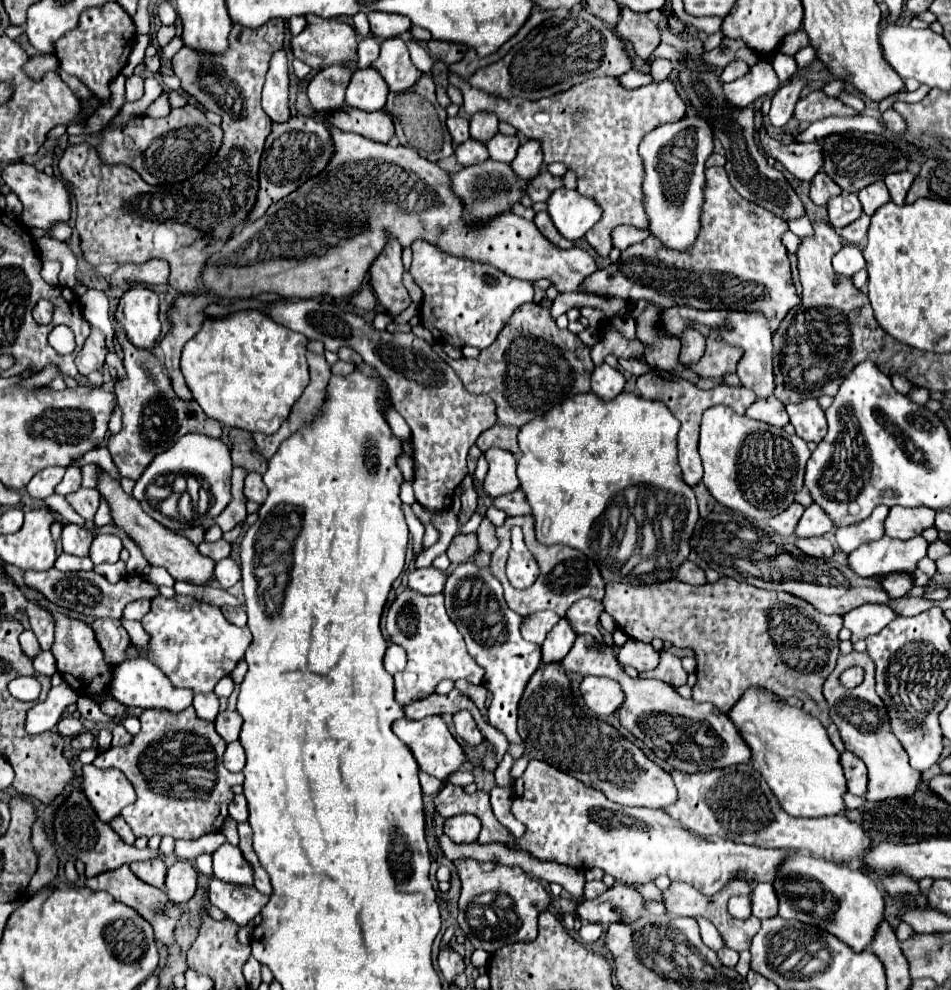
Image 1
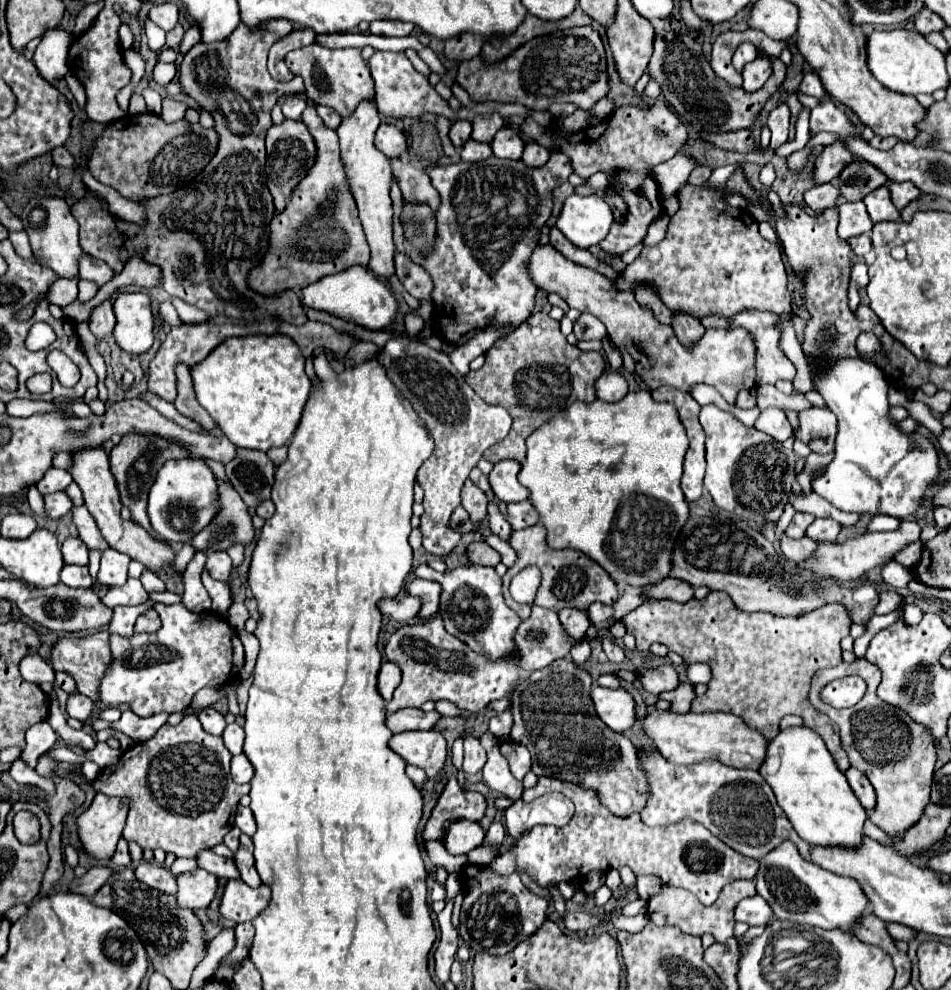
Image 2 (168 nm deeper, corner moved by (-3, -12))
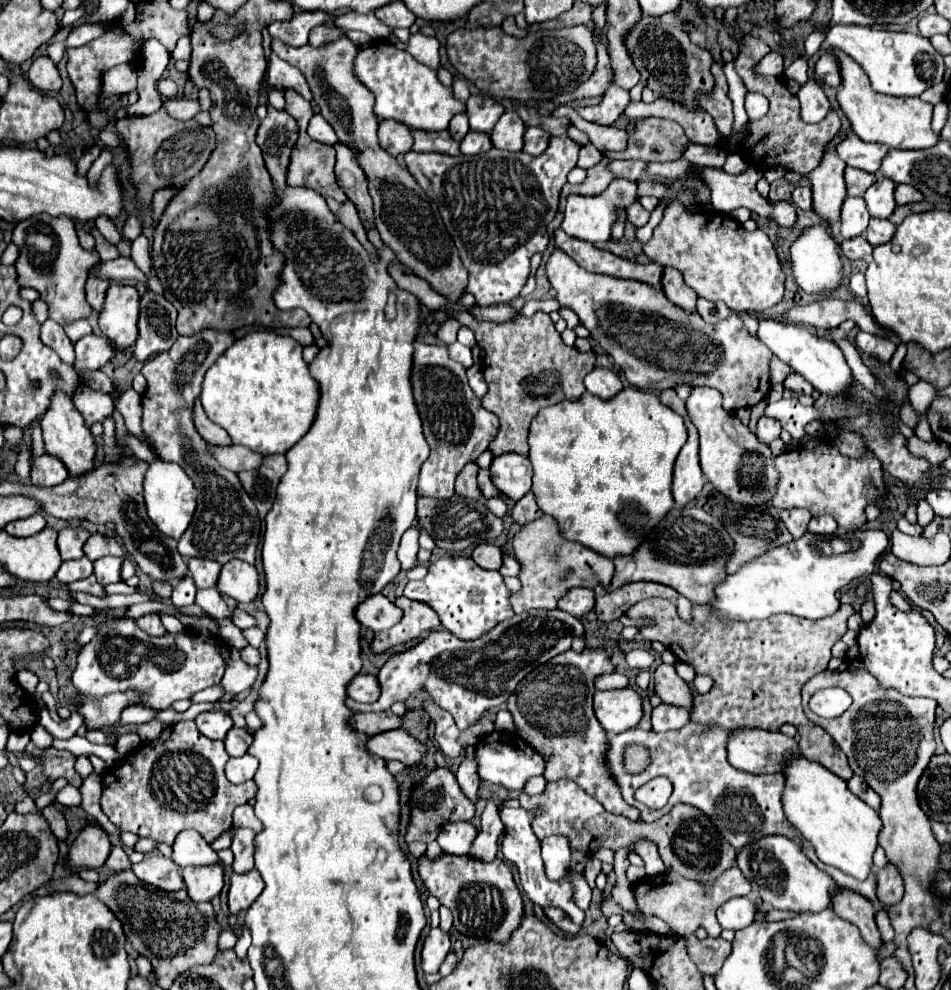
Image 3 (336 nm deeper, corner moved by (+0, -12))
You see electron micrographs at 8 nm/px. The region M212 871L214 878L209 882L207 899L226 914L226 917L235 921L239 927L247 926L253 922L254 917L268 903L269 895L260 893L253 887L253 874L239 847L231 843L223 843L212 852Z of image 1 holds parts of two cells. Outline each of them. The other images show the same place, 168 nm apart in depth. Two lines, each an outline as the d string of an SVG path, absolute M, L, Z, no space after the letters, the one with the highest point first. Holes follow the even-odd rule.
M223 843L212 852L214 878L225 883L253 886L253 874L239 847Z
M211 879L207 899L226 914L226 917L235 921L239 927L253 922L254 917L268 903L269 895L260 893L250 885L225 883L219 879Z

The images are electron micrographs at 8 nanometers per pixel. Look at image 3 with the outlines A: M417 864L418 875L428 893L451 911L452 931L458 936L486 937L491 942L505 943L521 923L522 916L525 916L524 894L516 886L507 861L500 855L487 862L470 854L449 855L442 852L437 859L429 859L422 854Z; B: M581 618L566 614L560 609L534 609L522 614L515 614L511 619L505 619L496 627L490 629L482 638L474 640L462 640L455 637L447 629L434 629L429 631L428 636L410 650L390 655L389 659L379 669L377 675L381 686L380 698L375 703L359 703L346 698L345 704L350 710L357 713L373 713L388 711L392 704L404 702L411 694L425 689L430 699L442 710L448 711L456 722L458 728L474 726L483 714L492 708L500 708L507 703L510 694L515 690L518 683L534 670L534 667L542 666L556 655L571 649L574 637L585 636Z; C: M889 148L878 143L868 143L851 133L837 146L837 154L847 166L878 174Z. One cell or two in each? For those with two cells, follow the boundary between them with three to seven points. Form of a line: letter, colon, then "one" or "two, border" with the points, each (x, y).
A: one
B: one
C: one

